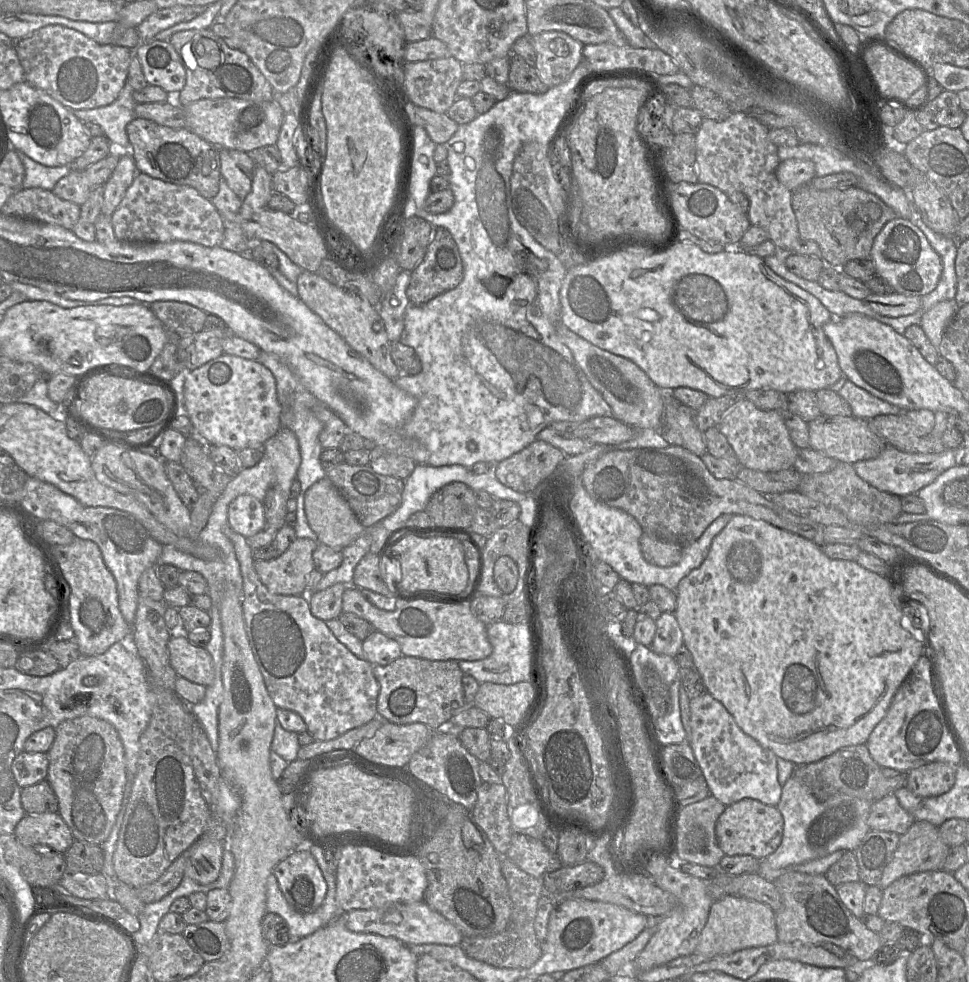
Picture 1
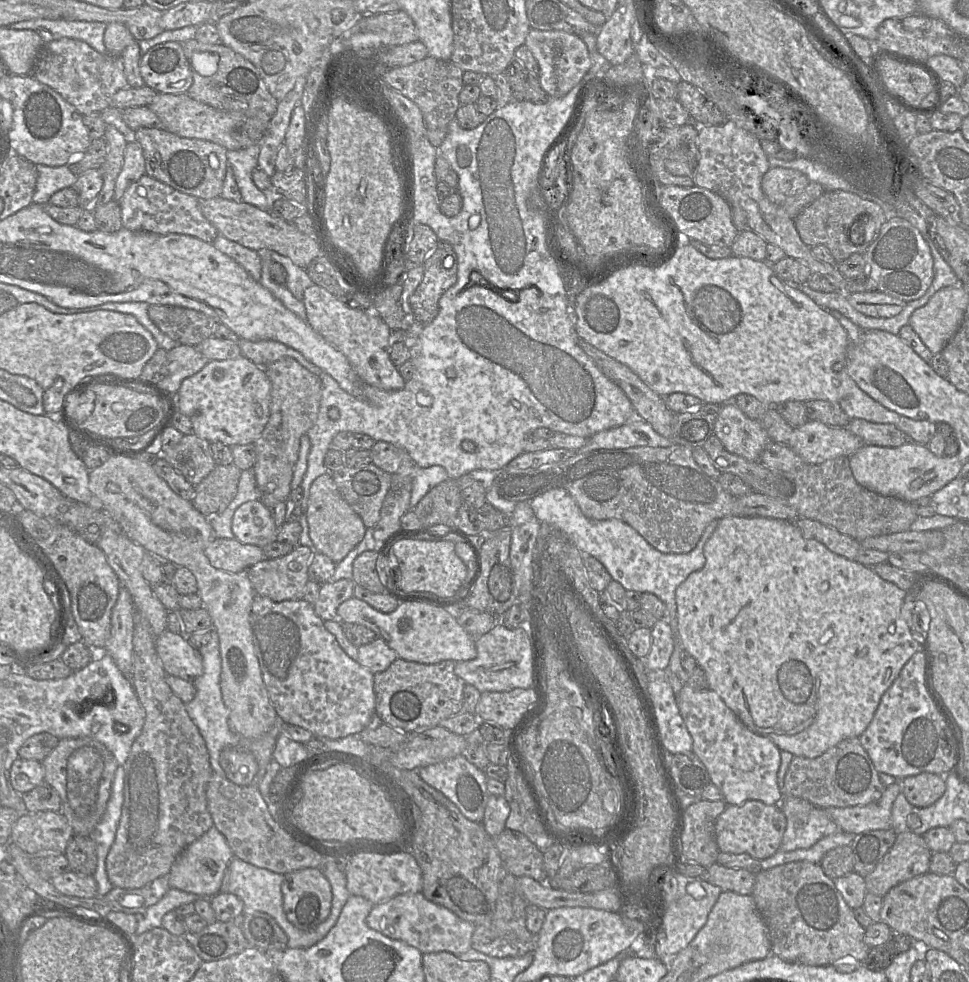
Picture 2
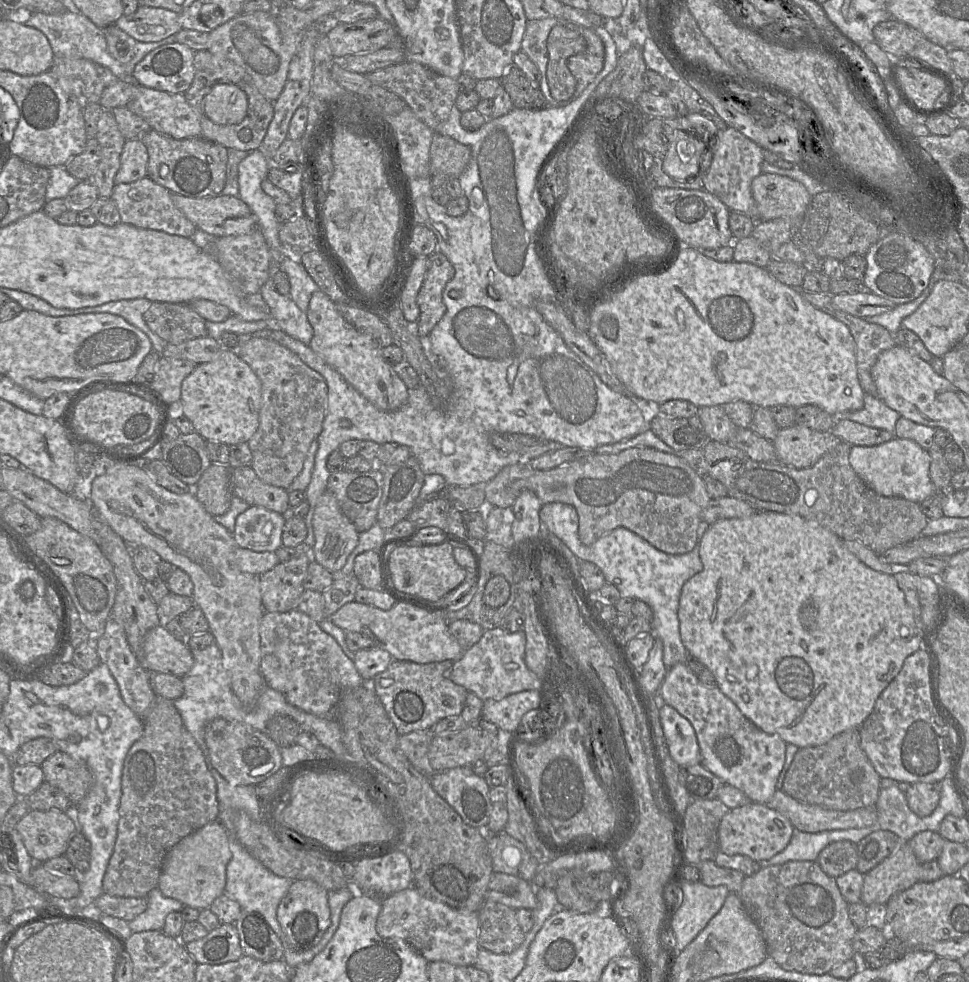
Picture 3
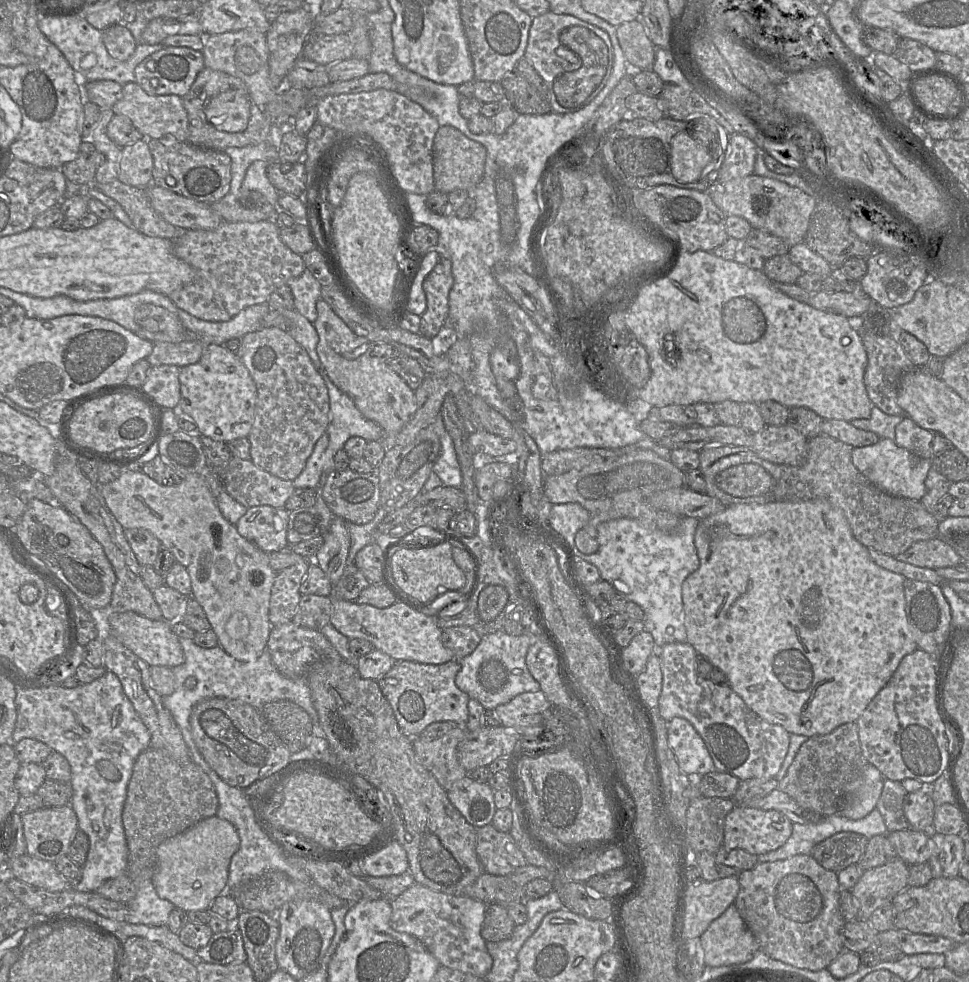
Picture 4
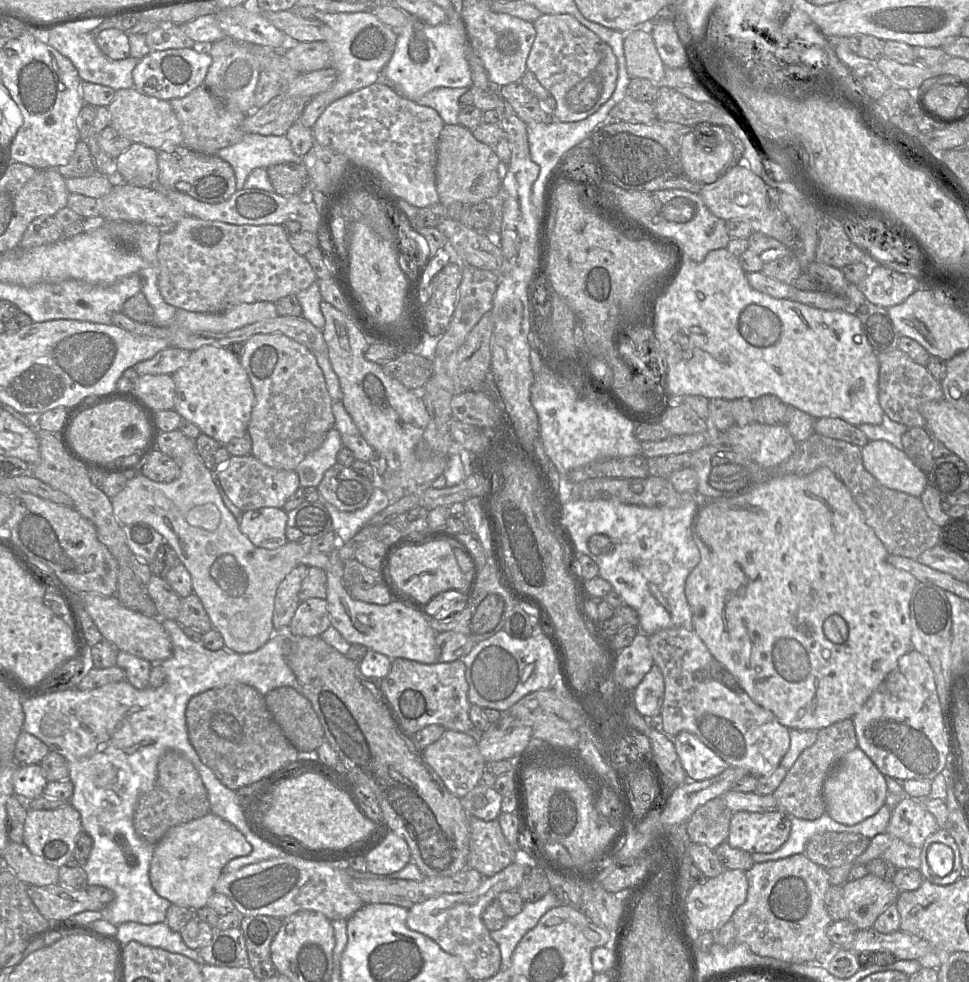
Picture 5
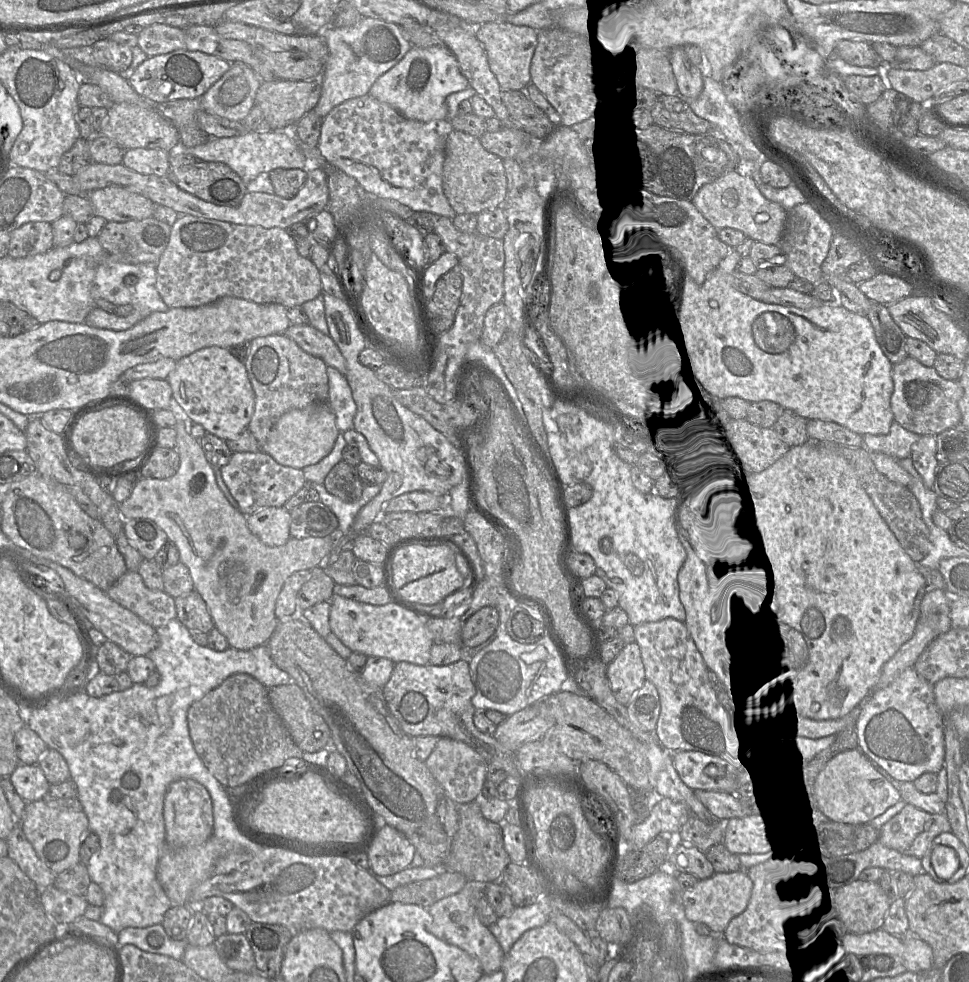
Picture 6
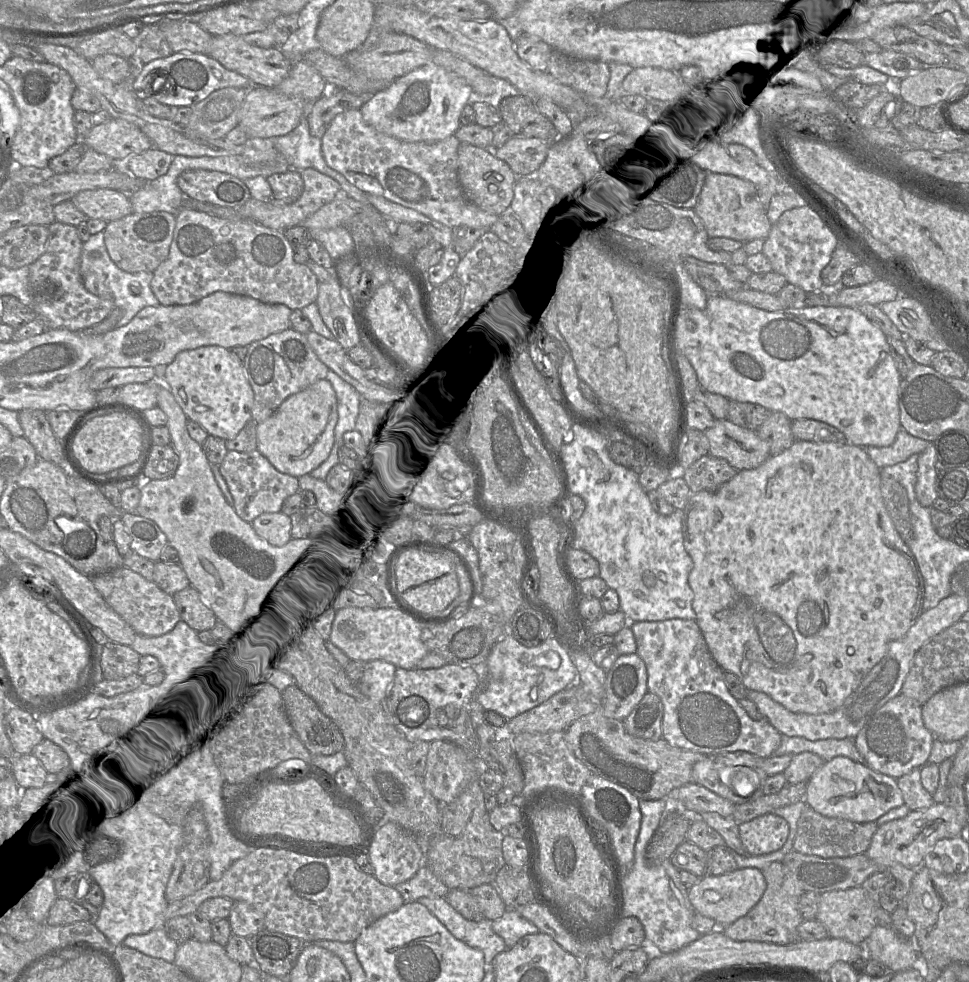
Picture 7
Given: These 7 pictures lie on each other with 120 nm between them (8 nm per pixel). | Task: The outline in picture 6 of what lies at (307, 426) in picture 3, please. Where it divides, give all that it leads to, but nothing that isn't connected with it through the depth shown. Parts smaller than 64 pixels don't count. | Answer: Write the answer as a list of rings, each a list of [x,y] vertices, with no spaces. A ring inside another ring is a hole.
[[[284,333],[251,340],[244,364],[255,393],[255,408],[248,429],[255,436],[260,449],[274,424],[285,412],[328,402],[329,384],[326,363],[305,352]]]

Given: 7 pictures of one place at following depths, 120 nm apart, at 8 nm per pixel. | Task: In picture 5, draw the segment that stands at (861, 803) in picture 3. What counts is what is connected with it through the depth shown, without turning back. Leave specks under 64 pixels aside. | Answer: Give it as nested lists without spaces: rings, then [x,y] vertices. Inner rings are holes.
[[[845,719],[817,731],[815,743],[806,748],[774,791],[777,809],[796,818],[816,820],[826,813],[823,785],[830,771],[837,766],[847,753],[858,747],[854,723]]]

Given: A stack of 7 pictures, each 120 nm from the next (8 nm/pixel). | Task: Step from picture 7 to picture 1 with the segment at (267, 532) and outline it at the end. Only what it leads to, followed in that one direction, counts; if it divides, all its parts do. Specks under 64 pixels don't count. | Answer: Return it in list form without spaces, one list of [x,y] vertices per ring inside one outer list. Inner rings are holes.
[[[243,494],[236,497],[228,508],[228,525],[235,532],[249,538],[266,524],[264,506],[255,497]]]

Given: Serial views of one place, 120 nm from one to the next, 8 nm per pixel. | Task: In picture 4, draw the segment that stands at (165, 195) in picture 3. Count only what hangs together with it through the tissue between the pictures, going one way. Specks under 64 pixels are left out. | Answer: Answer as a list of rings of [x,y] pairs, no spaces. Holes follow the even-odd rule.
[[[118,179],[107,183],[94,181],[93,185],[119,203],[131,219],[135,229],[147,236],[176,240],[188,231],[176,228],[158,214],[152,206],[146,187],[129,186]]]

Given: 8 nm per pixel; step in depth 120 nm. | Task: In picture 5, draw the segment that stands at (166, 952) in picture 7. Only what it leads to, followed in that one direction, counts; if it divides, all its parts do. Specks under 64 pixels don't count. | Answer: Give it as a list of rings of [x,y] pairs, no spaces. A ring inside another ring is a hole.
[[[124,922],[117,928],[118,940],[124,945],[134,940],[146,946],[183,954],[201,965],[203,964],[199,956],[199,950],[189,948],[183,941],[181,934],[173,931],[166,922],[154,924]]]

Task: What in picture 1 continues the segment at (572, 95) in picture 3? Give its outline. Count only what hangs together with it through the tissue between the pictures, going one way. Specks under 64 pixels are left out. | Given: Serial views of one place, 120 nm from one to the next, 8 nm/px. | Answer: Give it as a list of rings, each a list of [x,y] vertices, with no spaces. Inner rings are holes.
[[[561,31],[531,36],[531,43],[536,51],[536,72],[548,87],[566,81],[583,58],[584,45]]]

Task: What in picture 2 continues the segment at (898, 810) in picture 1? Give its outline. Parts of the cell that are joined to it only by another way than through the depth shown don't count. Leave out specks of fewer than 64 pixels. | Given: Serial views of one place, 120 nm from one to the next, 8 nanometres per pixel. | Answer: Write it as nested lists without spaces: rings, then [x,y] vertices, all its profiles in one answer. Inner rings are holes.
[[[898,781],[888,787],[886,787],[881,798],[875,802],[872,802],[863,806],[851,806],[851,807],[830,807],[826,809],[827,814],[839,827],[840,831],[860,834],[865,831],[874,830],[888,830],[892,829],[891,811],[892,805],[899,793],[902,792],[902,783]]]

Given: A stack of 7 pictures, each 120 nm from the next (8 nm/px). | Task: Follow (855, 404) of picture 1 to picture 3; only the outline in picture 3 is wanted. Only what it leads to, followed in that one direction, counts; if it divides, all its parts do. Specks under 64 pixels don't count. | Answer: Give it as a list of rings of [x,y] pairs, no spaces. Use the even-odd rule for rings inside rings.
[[[864,395],[864,406],[861,410],[845,412],[842,419],[847,419],[868,427],[883,429],[894,433],[897,420],[902,417],[898,412],[888,407],[880,398]]]

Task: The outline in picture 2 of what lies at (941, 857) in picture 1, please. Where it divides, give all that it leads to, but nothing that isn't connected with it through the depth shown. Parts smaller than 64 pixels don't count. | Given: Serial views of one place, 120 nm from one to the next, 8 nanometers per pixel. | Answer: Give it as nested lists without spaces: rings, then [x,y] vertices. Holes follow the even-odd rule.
[[[897,834],[893,846],[865,877],[867,892],[883,897],[899,883],[929,872],[931,857],[922,835]]]

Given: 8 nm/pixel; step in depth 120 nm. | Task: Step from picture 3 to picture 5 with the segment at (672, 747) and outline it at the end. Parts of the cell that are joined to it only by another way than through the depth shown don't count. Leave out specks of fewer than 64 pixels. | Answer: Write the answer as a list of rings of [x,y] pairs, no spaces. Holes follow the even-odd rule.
[[[681,731],[673,738],[673,743],[688,780],[709,779],[729,768],[722,758],[690,732]]]

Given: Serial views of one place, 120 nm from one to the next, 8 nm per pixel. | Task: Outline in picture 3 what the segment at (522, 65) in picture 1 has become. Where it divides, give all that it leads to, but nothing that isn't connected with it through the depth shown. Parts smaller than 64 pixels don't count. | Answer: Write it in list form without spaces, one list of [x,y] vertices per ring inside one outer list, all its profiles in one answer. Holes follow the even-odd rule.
[[[514,63],[508,67],[500,80],[515,108],[542,109],[547,107],[545,97],[539,87],[535,87]]]

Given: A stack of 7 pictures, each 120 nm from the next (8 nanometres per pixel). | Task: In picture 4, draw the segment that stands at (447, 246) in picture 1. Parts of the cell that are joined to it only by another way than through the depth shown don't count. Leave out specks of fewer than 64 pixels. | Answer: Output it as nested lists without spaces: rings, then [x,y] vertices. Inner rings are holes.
[[[442,255],[423,282],[427,309],[421,316],[421,335],[432,339],[440,332],[448,317],[449,293],[452,286],[452,262],[448,255]]]

